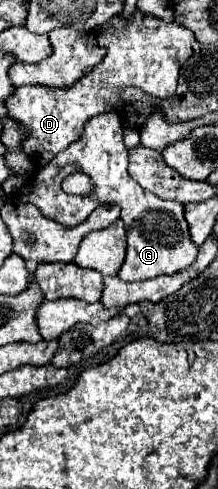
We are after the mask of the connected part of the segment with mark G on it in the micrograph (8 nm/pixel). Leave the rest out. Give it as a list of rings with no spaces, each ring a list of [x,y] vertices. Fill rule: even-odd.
[[[117,112],[93,116],[85,124],[81,138],[71,142],[67,150],[59,152],[45,168],[39,168],[31,182],[19,190],[19,196],[65,228],[81,224],[99,204],[117,204],[121,208],[121,220],[127,228],[127,258],[119,270],[119,278],[125,282],[141,282],[183,270],[195,262],[199,252],[199,246],[191,240],[189,234],[189,224],[183,216],[183,204],[161,200],[155,194],[145,192],[127,174],[127,148]],[[73,172],[85,172],[91,176],[95,192],[89,196],[65,194],[61,190],[61,180]]]

